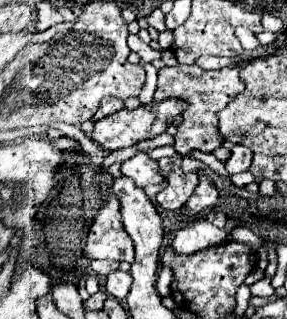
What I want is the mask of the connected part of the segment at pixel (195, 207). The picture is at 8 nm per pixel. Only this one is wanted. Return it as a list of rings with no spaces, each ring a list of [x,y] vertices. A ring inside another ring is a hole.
[[[198,173],[198,179],[200,179],[200,183],[198,183],[194,195],[186,201],[186,207],[180,209],[180,213],[186,215],[186,217],[196,217],[204,209],[214,207],[216,201],[218,201],[218,191],[216,191],[214,183],[206,175],[202,175],[202,173]]]

